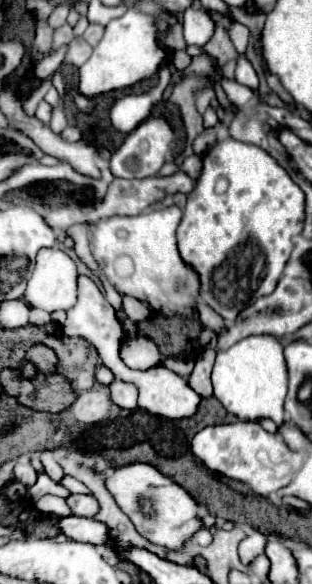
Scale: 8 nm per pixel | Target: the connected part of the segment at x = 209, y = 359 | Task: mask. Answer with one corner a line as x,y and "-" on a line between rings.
207,349
203,353
203,357
197,359
191,377
187,377
189,385
193,385
193,389
197,389
197,393
201,393
203,397
213,395
213,385
211,385
213,363
215,363
215,349

